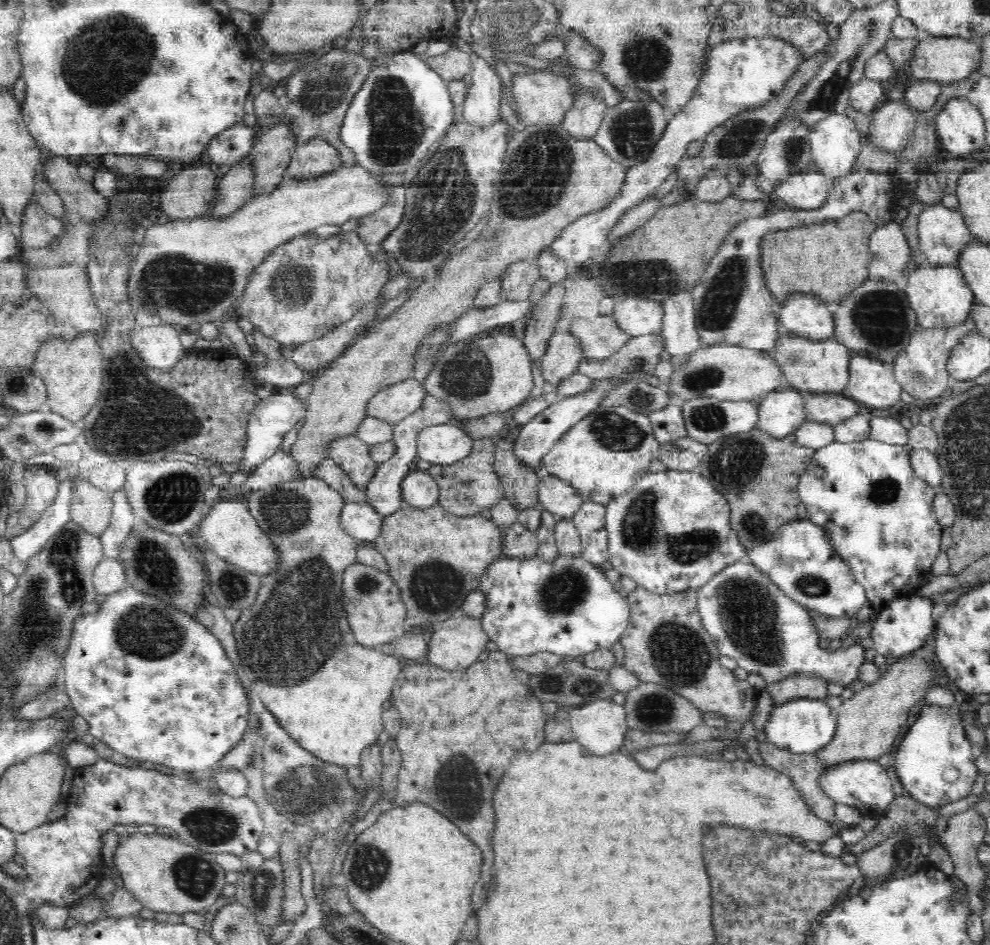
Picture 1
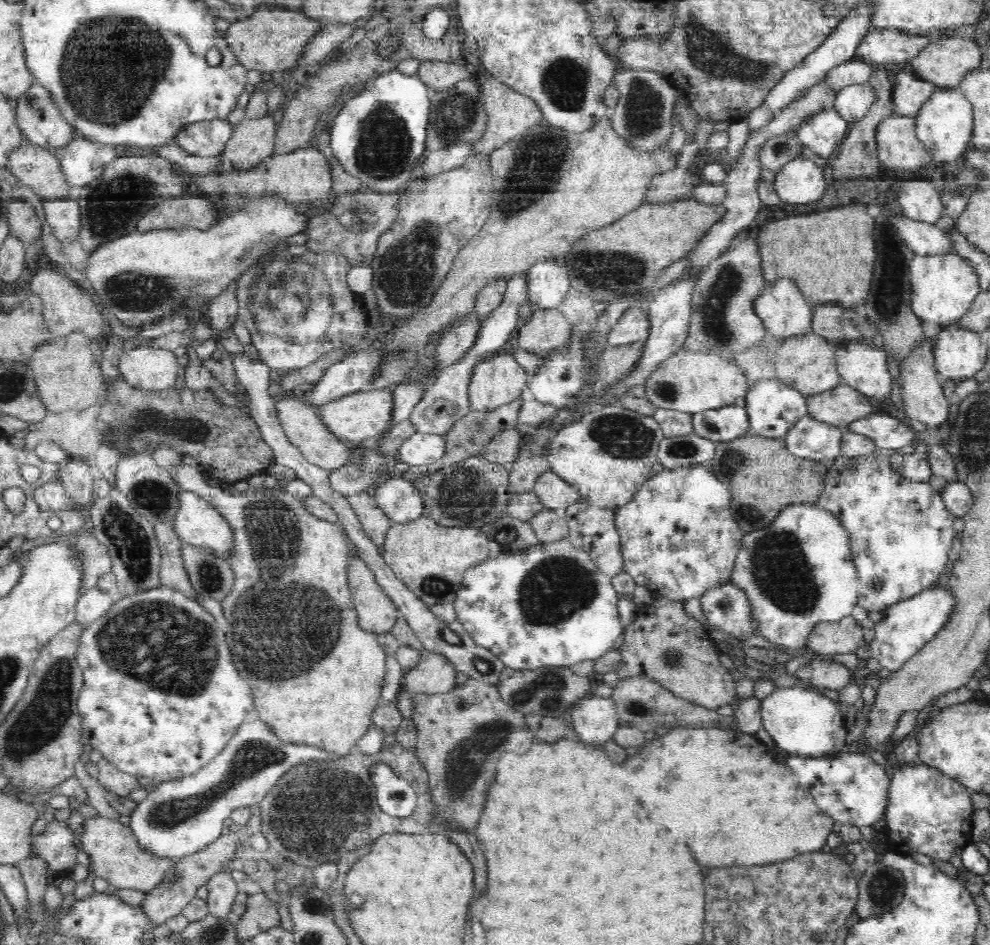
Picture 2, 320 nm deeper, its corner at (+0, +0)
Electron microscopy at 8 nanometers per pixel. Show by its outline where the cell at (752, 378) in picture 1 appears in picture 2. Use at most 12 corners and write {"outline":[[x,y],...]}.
{"outline":[[684,348],[649,374],[656,408],[697,413],[750,388],[733,360]]}

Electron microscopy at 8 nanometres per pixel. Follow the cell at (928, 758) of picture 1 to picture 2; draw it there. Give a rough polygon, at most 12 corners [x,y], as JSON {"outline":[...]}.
{"outline":[[928,764],[890,780],[886,849],[950,862],[970,844],[970,790]]}

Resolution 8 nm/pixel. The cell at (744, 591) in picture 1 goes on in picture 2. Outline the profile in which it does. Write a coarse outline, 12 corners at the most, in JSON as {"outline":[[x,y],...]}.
{"outline":[[732,580],[699,597],[711,628],[752,636],[753,606]]}

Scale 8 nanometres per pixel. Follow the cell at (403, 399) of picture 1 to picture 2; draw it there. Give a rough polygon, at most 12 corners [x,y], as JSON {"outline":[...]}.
{"outline":[[392,389],[320,405],[320,421],[356,451],[393,419]]}

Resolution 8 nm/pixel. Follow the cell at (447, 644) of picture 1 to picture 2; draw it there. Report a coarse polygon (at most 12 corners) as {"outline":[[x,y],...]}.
{"outline":[[422,650],[403,674],[405,692],[450,692],[458,670],[443,654]]}

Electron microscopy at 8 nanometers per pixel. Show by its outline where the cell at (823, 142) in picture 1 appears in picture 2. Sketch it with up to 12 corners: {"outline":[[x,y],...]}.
{"outline":[[834,108],[798,125],[797,140],[825,159],[849,132]]}

